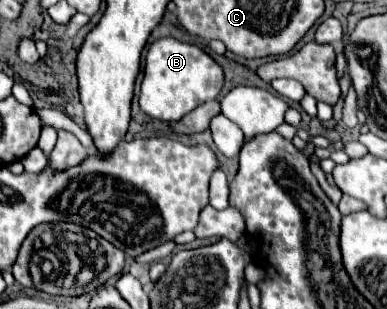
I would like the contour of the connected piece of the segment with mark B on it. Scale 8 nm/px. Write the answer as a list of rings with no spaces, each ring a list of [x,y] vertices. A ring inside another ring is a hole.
[[[174,37],[156,39],[146,55],[140,109],[160,121],[178,121],[206,101],[214,101],[224,85],[224,71],[220,63],[194,43],[178,41]]]

